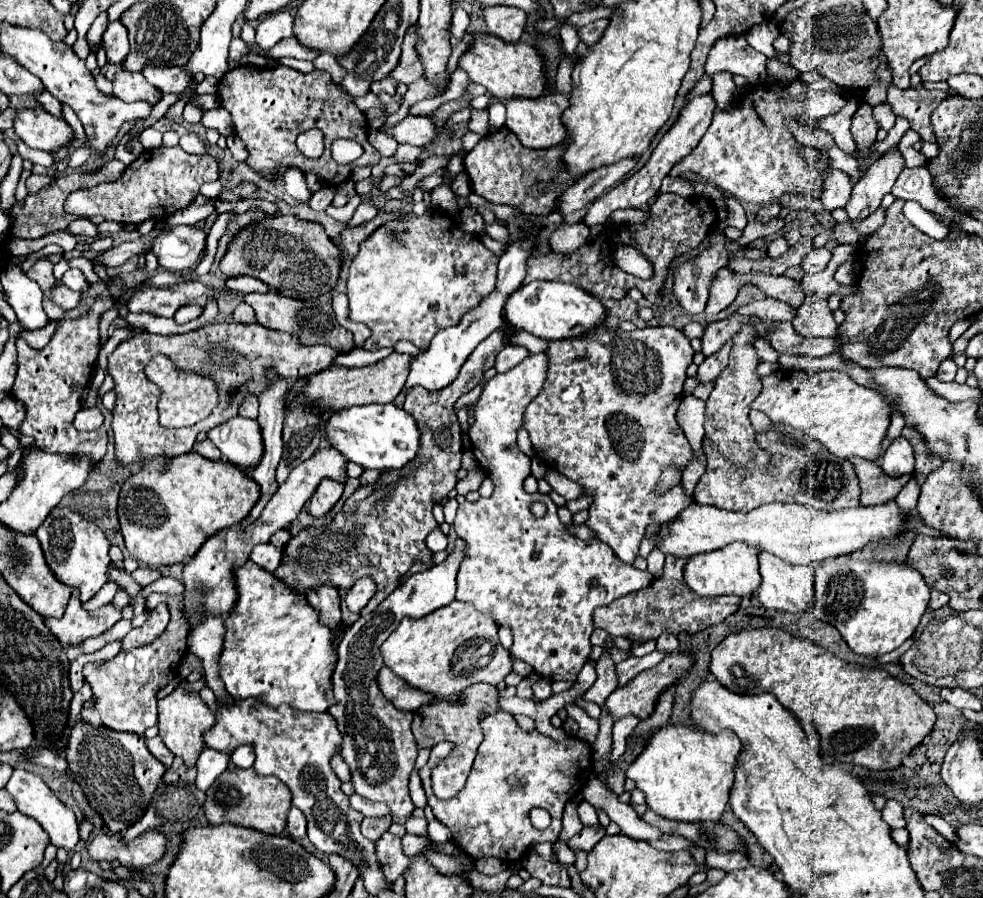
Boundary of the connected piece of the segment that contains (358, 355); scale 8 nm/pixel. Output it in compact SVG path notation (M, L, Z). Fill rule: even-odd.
M357 348L349 353L339 354L334 362L337 365L346 367L364 367L386 358L393 351L393 348L383 348L375 352L364 350L364 348Z

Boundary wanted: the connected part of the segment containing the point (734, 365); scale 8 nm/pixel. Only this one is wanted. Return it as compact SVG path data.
M752 318L750 322L744 322L740 332L736 332L736 336L732 336L734 346L730 352L730 362L724 368L724 372L720 372L720 376L714 382L714 390L706 402L706 438L710 438L720 452L724 454L724 458L734 460L740 466L760 466L760 468L768 468L768 452L758 448L756 440L754 440L754 428L748 420L748 412L750 412L750 404L752 400L760 394L762 384L760 384L760 376L756 374L756 366L760 362L760 358L756 356L754 350L754 340L756 330L752 328L752 324L756 324L758 318Z

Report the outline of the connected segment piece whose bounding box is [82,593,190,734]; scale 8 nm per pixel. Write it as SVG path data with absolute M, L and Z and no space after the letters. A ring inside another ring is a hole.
M152 593L146 599L146 608L153 609L157 604L165 602L170 612L170 622L166 632L162 632L154 642L144 644L140 648L120 652L112 660L100 664L86 664L82 674L84 680L92 688L94 708L102 716L102 724L116 732L130 732L130 734L144 734L150 726L156 726L158 712L156 712L156 692L168 684L174 676L178 676L178 666L182 662L187 650L187 636L190 624L184 616L184 604L180 596Z

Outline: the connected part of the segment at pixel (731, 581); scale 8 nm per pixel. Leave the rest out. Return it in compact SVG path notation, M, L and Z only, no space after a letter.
M732 542L720 550L696 554L688 560L684 568L686 584L698 594L698 596L720 596L720 594L736 594L746 596L758 590L760 586L760 572L758 572L758 554L762 550L750 544Z

